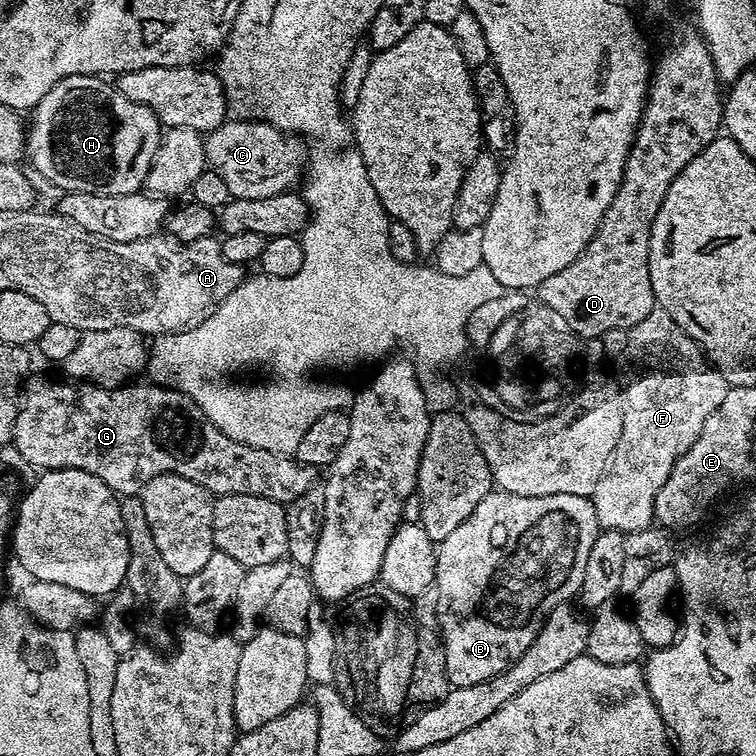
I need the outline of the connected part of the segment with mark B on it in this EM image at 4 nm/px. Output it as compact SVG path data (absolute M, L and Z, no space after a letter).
M493 490L486 494L486 498L482 498L482 502L478 502L474 514L470 514L470 518L466 518L466 522L462 522L462 526L458 526L458 530L453 530L445 540L439 541L436 549L435 587L440 589L440 607L443 616L438 632L442 637L444 657L446 658L446 674L452 688L478 686L478 682L486 682L490 678L502 674L515 660L522 658L522 654L526 654L526 650L542 630L548 615L559 604L569 603L579 593L582 586L582 574L586 574L586 562L590 558L590 546L594 546L596 535L601 530L596 511L589 497L578 494L523 496L522 494L510 494L503 490Z

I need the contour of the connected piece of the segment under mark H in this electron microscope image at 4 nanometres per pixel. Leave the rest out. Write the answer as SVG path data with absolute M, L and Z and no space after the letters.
M99 75L95 76L74 76L66 80L59 80L56 85L49 90L49 92L42 98L42 102L38 102L36 104L36 107L31 109L30 117L32 116L32 124L31 120L30 123L27 125L26 128L26 156L27 159L32 159L32 165L31 167L37 172L38 174L42 174L49 180L50 182L54 182L60 189L62 189L64 192L89 192L90 194L102 194L103 196L117 196L118 194L130 194L131 192L138 192L141 191L145 187L146 181L148 179L148 171L150 170L150 166L154 162L154 154L158 150L158 146L160 145L160 137L162 135L162 125L158 117L155 116L155 114L146 107L145 105L140 105L138 102L131 101L130 98L125 96L124 93L120 93L117 85L115 83L110 82L110 84L107 84L107 79L101 78Z

